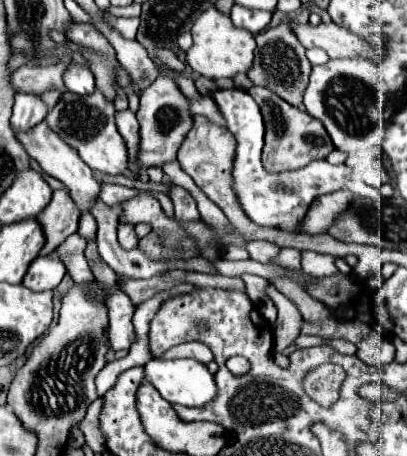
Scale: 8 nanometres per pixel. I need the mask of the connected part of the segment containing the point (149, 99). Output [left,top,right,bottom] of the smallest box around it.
[137,77,193,169]

